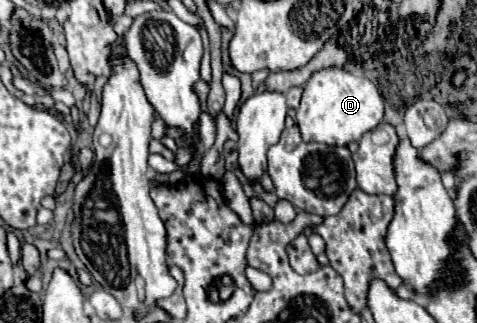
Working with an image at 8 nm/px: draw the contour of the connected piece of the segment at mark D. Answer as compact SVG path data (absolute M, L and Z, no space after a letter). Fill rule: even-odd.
M330 66L314 72L304 86L296 124L304 142L322 142L330 146L346 146L358 142L366 132L376 128L384 116L384 102L378 86L364 76L354 76L342 68Z

